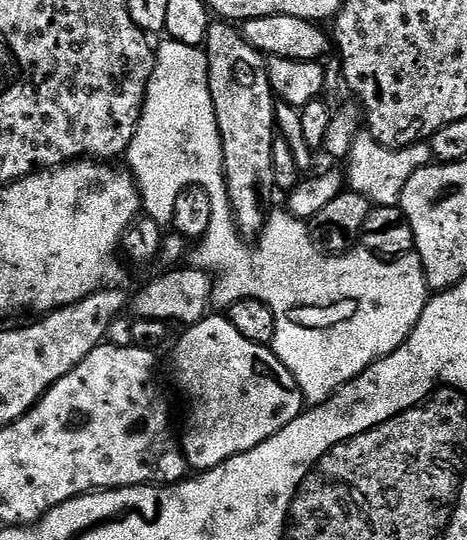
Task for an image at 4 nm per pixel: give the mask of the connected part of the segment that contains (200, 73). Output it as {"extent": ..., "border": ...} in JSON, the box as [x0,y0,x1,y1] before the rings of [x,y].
{"extent":[125,40,429,404],"border":[[[163,40],[163,43],[157,46],[155,50],[155,70],[151,74],[151,79],[147,85],[147,99],[143,102],[143,115],[139,117],[137,132],[133,136],[131,147],[127,150],[125,161],[128,162],[126,165],[129,167],[129,173],[139,188],[142,205],[144,207],[151,206],[149,214],[152,218],[170,220],[173,216],[173,204],[177,204],[177,196],[186,186],[200,186],[205,192],[209,192],[209,204],[213,204],[211,227],[207,230],[206,238],[202,239],[200,246],[203,247],[195,254],[194,265],[211,275],[213,279],[211,301],[216,307],[226,308],[232,306],[237,300],[252,298],[253,300],[261,300],[261,304],[265,304],[271,309],[273,320],[275,321],[275,340],[273,343],[275,355],[285,364],[285,368],[289,368],[289,372],[297,380],[299,390],[303,393],[303,397],[308,403],[318,404],[327,398],[333,397],[343,385],[347,382],[352,382],[361,372],[368,370],[376,360],[392,354],[413,332],[413,328],[417,324],[421,312],[427,307],[427,299],[429,297],[427,277],[423,274],[423,261],[414,252],[405,254],[403,257],[394,260],[380,260],[370,250],[364,250],[362,248],[355,248],[350,252],[332,256],[330,253],[321,252],[309,229],[308,223],[304,219],[294,218],[290,212],[283,208],[280,208],[280,210],[276,209],[267,215],[267,222],[263,225],[263,230],[260,232],[254,245],[249,244],[248,239],[239,233],[238,228],[235,226],[235,215],[231,212],[231,201],[227,195],[227,178],[223,175],[223,145],[221,144],[221,136],[217,128],[217,116],[213,108],[213,96],[207,87],[207,55],[200,47],[170,40]]]}

